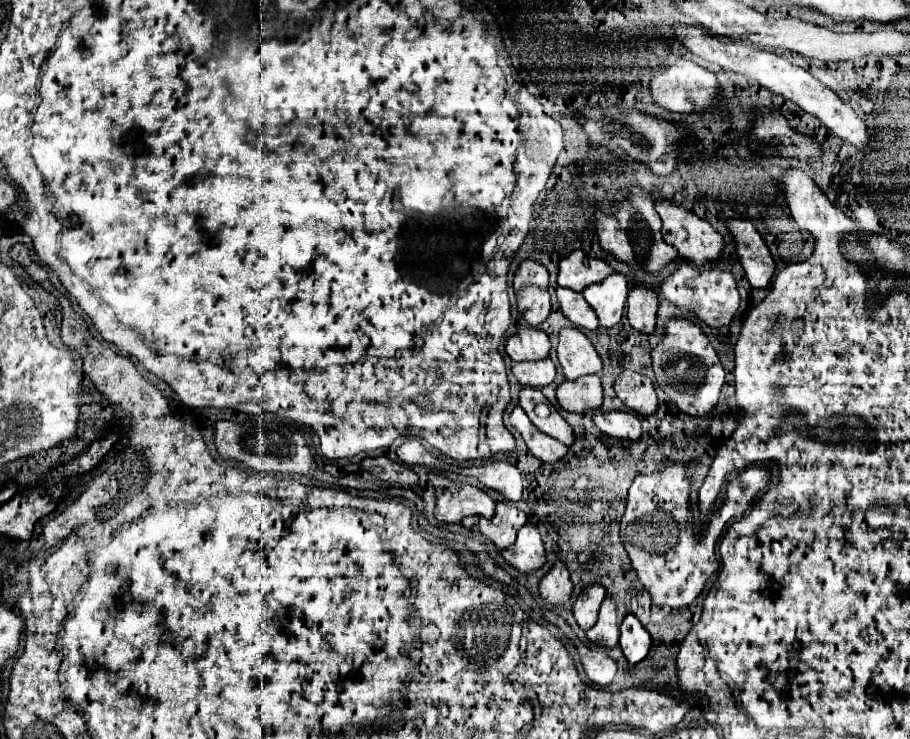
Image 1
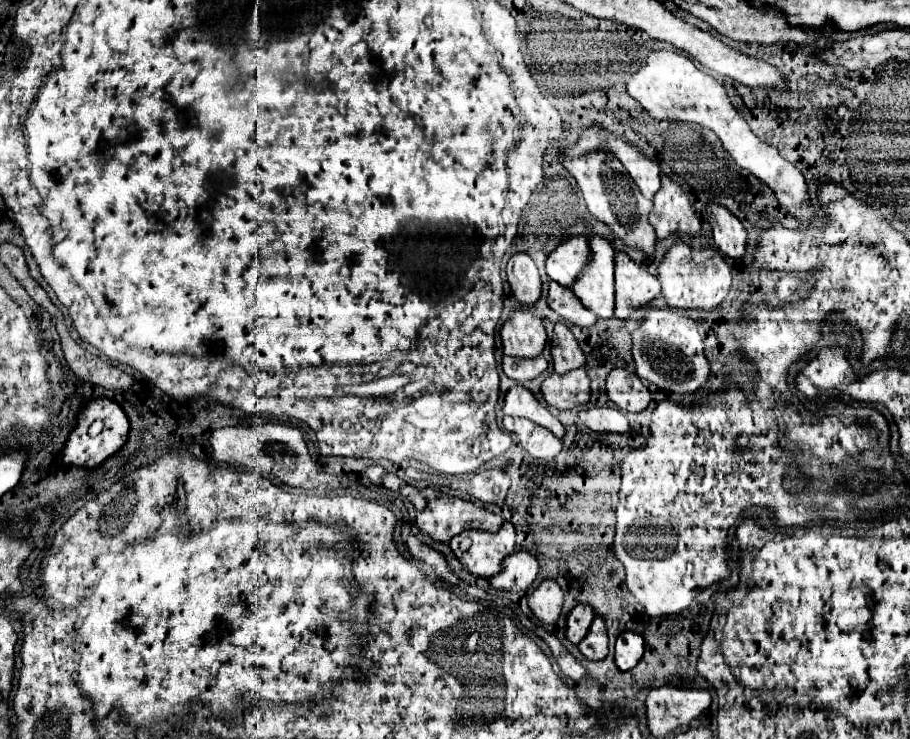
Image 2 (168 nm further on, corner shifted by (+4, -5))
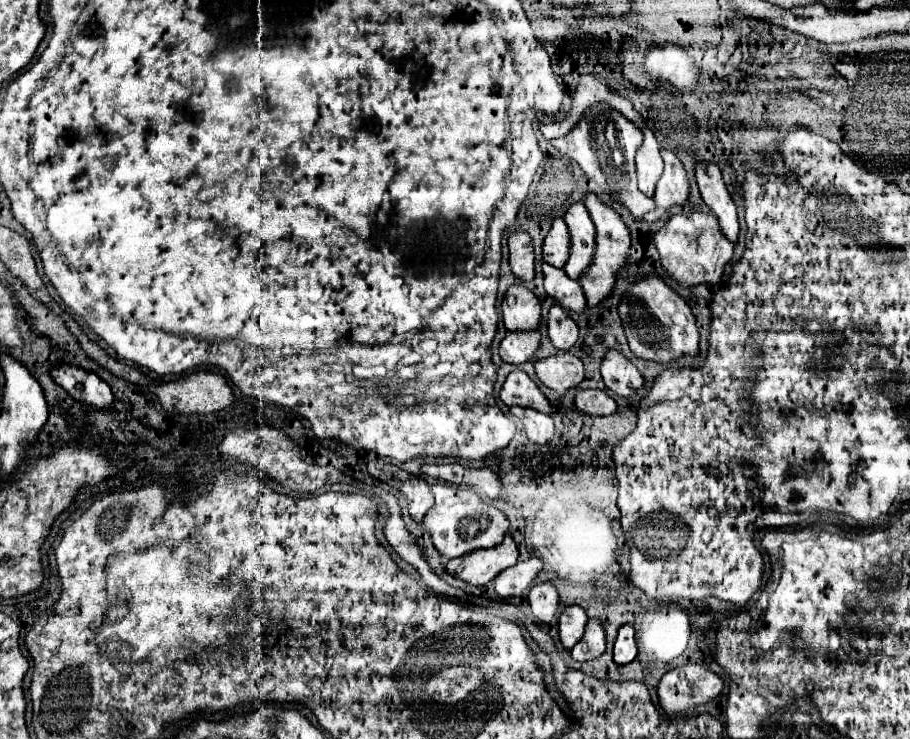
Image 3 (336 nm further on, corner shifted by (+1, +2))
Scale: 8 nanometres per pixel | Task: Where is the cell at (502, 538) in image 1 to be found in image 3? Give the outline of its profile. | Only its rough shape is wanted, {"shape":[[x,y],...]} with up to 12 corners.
{"shape":[[505,534],[497,548],[449,560],[445,570],[473,586],[489,584],[517,564],[517,544]]}

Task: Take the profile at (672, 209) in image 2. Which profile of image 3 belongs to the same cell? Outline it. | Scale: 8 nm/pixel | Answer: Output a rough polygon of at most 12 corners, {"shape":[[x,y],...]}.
{"shape":[[661,150],[665,170],[653,196],[657,208],[643,216],[661,214],[689,200],[689,178],[681,160]]}

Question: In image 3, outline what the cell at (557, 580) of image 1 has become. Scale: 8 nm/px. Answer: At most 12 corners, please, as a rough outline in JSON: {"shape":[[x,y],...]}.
{"shape":[[549,582],[533,586],[529,604],[537,622],[551,624],[559,594]]}

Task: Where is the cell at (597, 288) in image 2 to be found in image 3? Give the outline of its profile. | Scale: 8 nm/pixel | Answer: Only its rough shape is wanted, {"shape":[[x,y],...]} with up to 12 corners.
{"shape":[[585,204],[565,214],[571,256],[563,270],[581,280],[595,256],[595,224]]}

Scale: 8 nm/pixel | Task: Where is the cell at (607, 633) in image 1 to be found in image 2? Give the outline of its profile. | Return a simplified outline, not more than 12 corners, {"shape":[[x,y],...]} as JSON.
{"shape":[[594,617],[586,637],[578,643],[590,661],[608,655],[606,623]]}

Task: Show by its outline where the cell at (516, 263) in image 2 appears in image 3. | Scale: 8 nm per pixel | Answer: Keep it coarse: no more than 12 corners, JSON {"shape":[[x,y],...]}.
{"shape":[[527,232],[509,236],[509,266],[523,282],[535,278]]}

